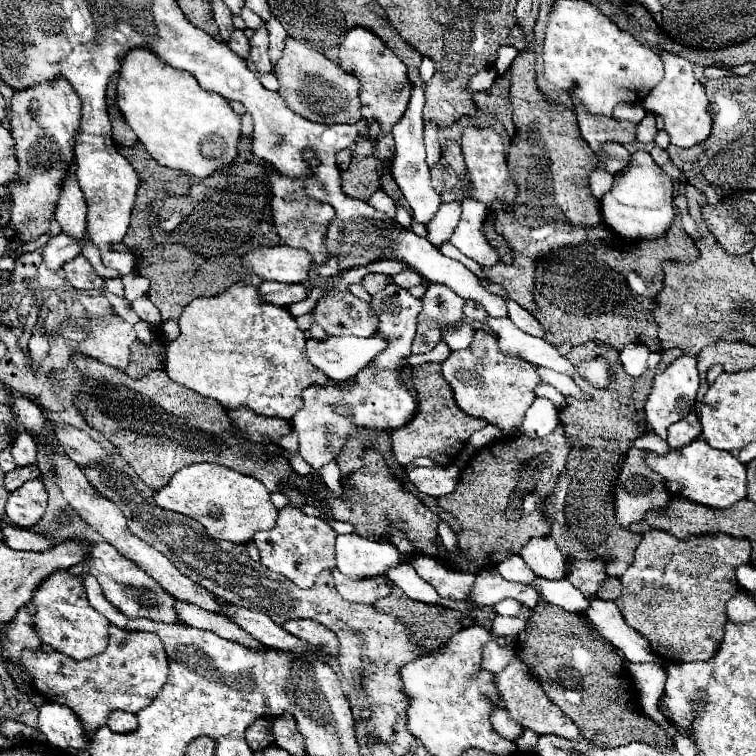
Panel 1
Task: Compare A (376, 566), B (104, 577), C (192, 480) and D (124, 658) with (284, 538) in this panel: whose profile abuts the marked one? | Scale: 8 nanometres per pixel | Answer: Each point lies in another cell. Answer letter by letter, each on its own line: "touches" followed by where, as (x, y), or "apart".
A: touches (334, 551)
B: apart
C: touches (268, 529)
D: apart

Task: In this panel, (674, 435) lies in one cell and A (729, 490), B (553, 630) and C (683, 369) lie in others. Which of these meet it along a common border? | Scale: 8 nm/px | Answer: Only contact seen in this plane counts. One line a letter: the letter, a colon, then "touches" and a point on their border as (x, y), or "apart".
A: touches (685, 445)
B: apart
C: touches (675, 422)

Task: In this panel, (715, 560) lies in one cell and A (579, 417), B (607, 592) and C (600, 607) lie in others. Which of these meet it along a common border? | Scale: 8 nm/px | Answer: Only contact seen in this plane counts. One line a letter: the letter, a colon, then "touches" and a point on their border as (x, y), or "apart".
A: touches (633, 556)
B: touches (621, 590)
C: touches (638, 632)

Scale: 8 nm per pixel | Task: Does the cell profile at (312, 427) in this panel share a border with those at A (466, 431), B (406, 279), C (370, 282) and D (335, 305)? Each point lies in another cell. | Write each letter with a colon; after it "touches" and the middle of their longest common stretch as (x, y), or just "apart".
A: touches (405, 424)
B: touches (399, 286)
C: touches (380, 289)
D: touches (376, 316)

